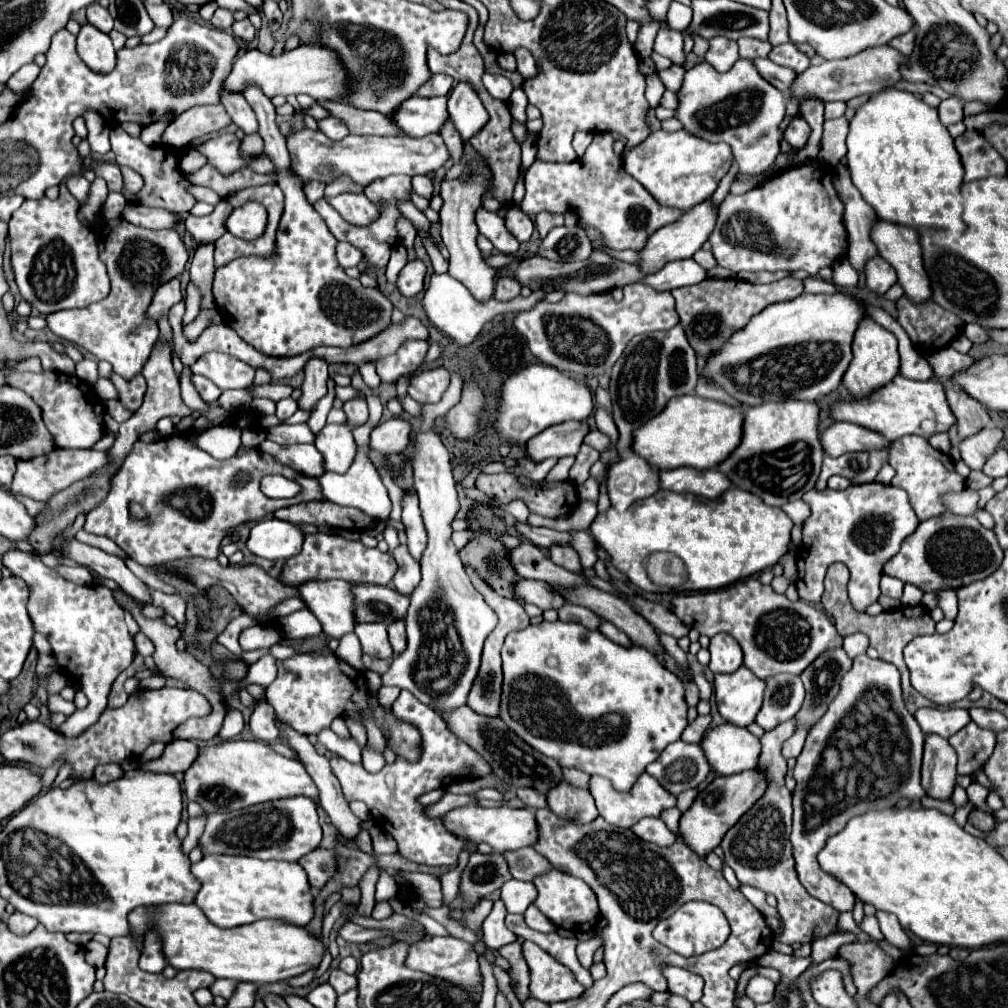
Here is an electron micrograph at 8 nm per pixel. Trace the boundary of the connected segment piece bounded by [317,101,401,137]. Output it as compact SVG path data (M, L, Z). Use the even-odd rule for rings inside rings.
M317 101L321 107L325 107L333 117L343 119L343 123L349 127L353 135L401 135L395 123L379 115L377 111L363 111L357 107L351 107L347 101Z

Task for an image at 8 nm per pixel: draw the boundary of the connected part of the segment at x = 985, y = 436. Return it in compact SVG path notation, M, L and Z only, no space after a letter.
M985 427L979 433L963 439L959 443L961 459L975 471L981 469L983 463L989 459L989 455L995 453L999 447L999 441L1003 439L1003 431L997 427Z

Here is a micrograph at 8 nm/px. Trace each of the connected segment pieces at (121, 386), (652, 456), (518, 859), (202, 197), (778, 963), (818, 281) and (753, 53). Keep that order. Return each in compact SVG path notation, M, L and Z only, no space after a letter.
M111 375L111 381L113 385L117 387L119 395L121 395L121 403L127 407L127 409L137 409L139 403L143 403L143 395L145 395L145 381L141 375L133 377L131 381L125 381L123 377L119 375Z
M681 395L671 399L657 417L647 421L633 435L635 453L659 471L675 467L713 469L739 445L743 435L743 407L703 399L699 395Z
M523 847L517 851L507 851L503 857L509 863L509 871L515 879L521 881L533 881L537 875L543 875L551 869L551 863L543 859L543 855L535 853L531 847Z
M189 185L187 191L197 199L197 201L205 201L205 203L211 203L211 205L217 205L221 201L221 197L209 189L209 187L197 187L197 185Z
M769 951L763 957L759 957L757 963L763 965L763 967L779 969L781 975L783 975L781 983L793 985L797 975L801 975L811 965L811 957L795 957L795 955L783 955L783 953L777 953L777 951Z
M809 277L805 279L805 291L807 293L835 293L837 287L831 281L825 281L821 277Z
M741 37L739 41L739 55L743 59L757 59L757 57L767 57L771 51L771 45L767 41L759 41L759 39L751 39L751 37Z

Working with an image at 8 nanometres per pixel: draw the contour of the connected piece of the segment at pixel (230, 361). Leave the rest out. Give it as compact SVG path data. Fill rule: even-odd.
M211 351L199 357L191 365L191 371L211 379L221 391L249 387L255 377L255 369L251 369L247 363L217 351Z

